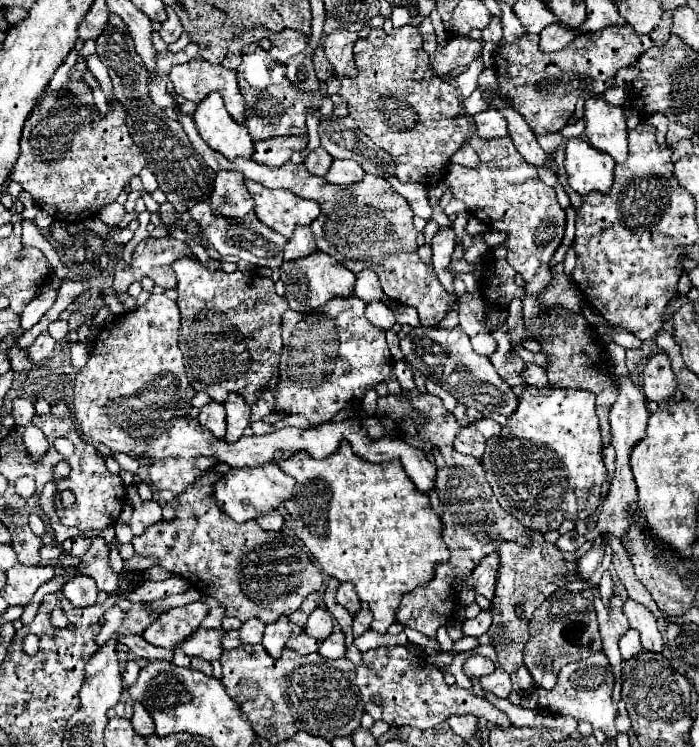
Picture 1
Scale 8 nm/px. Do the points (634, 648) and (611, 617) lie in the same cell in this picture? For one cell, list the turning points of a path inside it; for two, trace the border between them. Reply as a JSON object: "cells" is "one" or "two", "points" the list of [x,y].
{"cells":"two","points":[[623,660],[622,653],[619,649],[619,641],[620,638],[631,627]]}

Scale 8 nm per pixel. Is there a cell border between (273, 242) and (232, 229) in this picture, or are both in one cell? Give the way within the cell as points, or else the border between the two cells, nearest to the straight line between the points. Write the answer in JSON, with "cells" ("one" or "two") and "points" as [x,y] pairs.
{"cells":"one","points":[[264,231]]}

